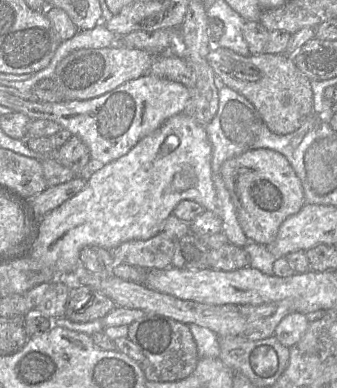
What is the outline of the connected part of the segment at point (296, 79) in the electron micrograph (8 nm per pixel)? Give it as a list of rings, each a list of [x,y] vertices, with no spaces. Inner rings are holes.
[[[214,44],[207,55],[207,61],[219,83],[247,98],[269,130],[275,134],[293,133],[315,114],[311,81],[297,68],[293,58],[285,54],[242,56]]]

